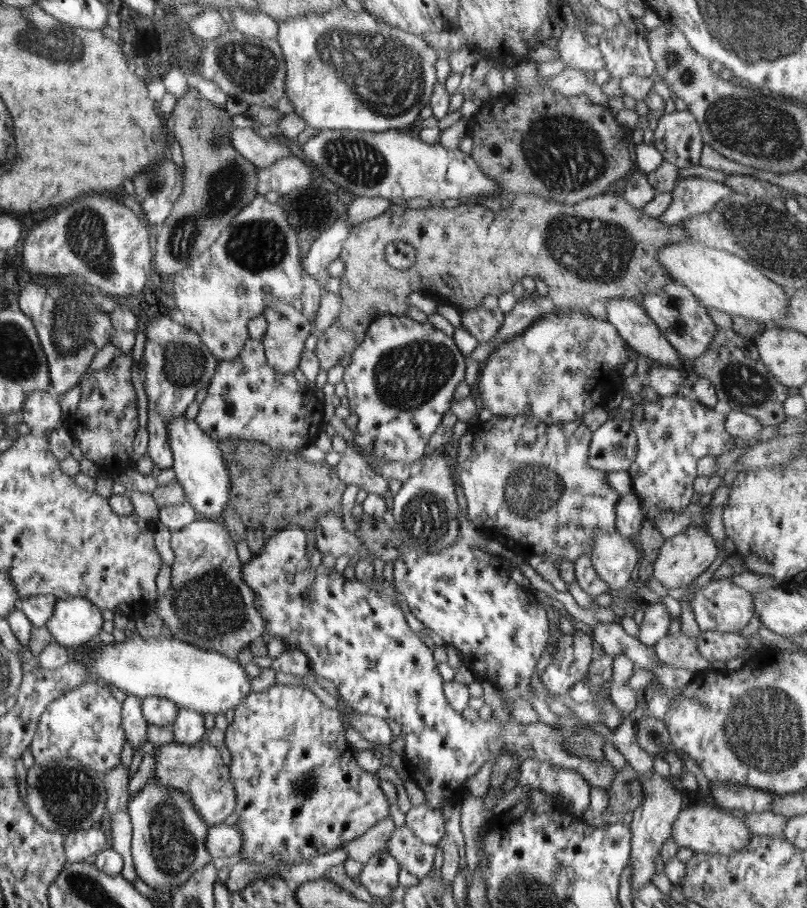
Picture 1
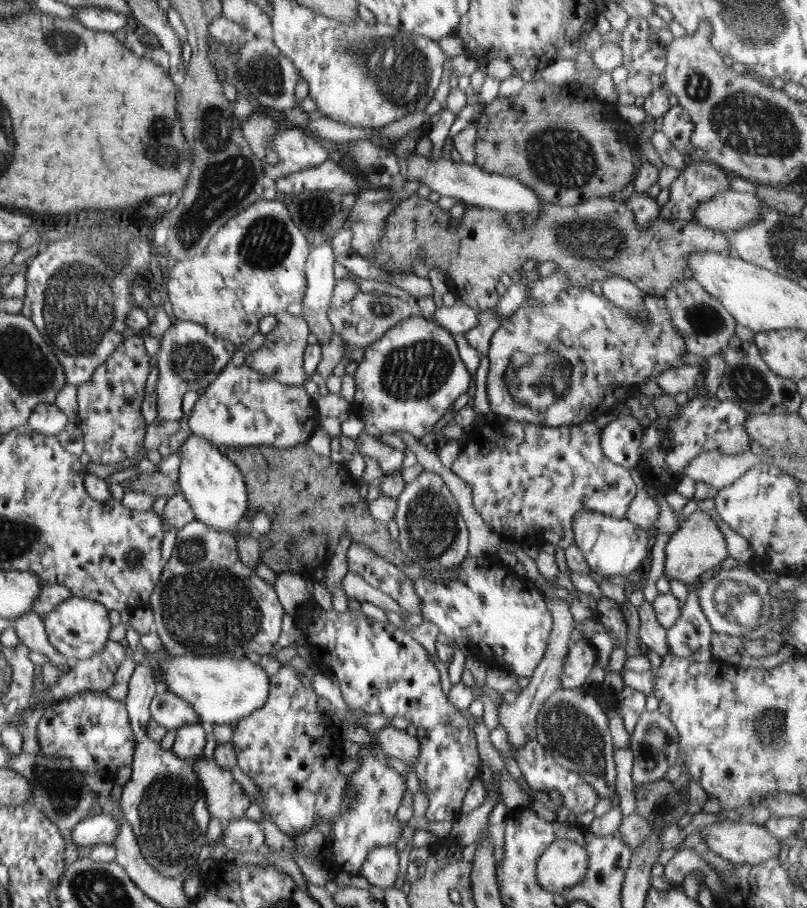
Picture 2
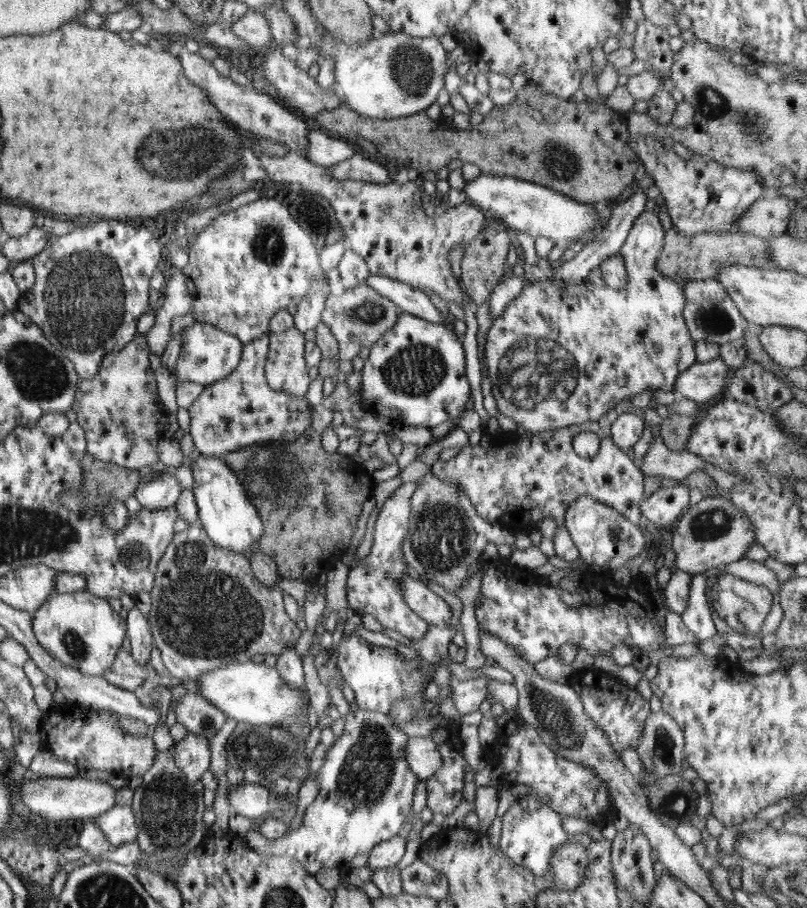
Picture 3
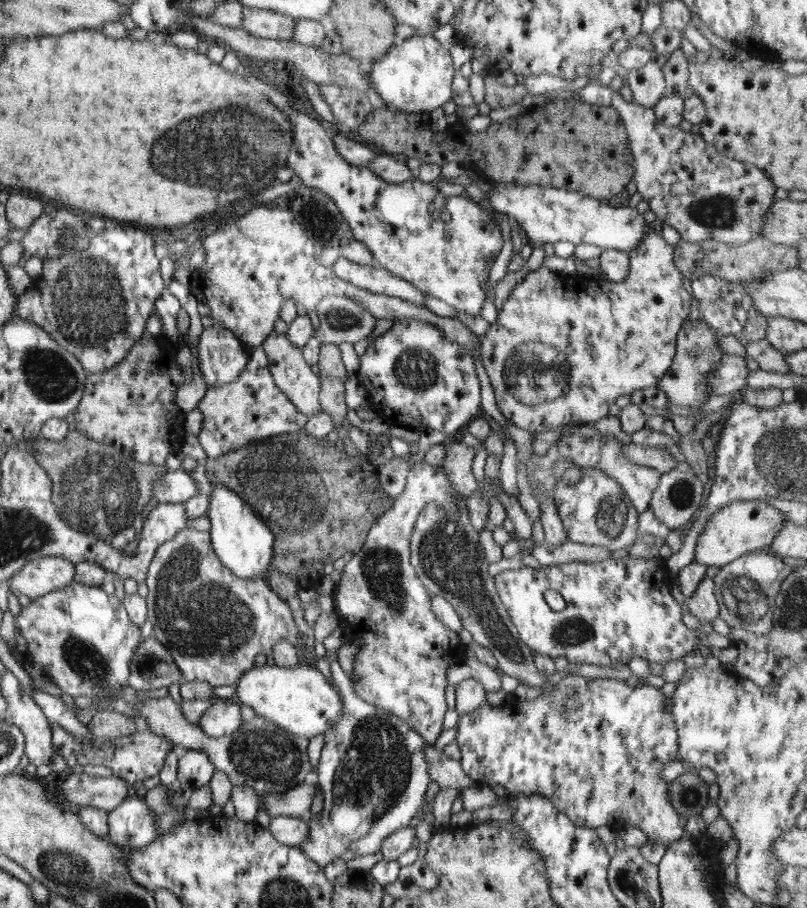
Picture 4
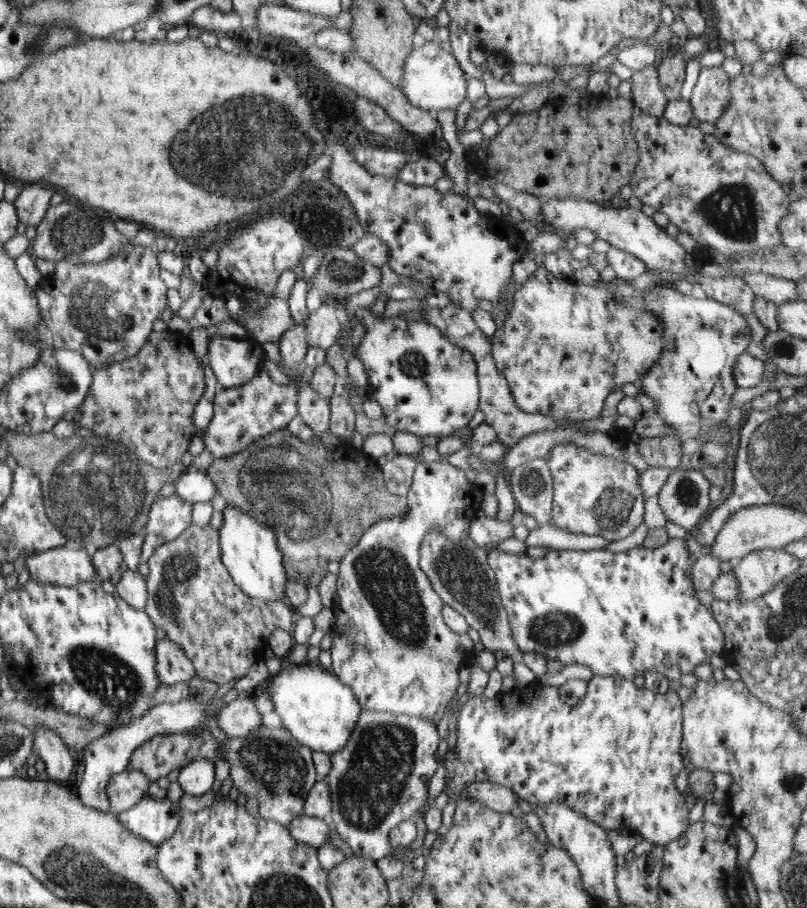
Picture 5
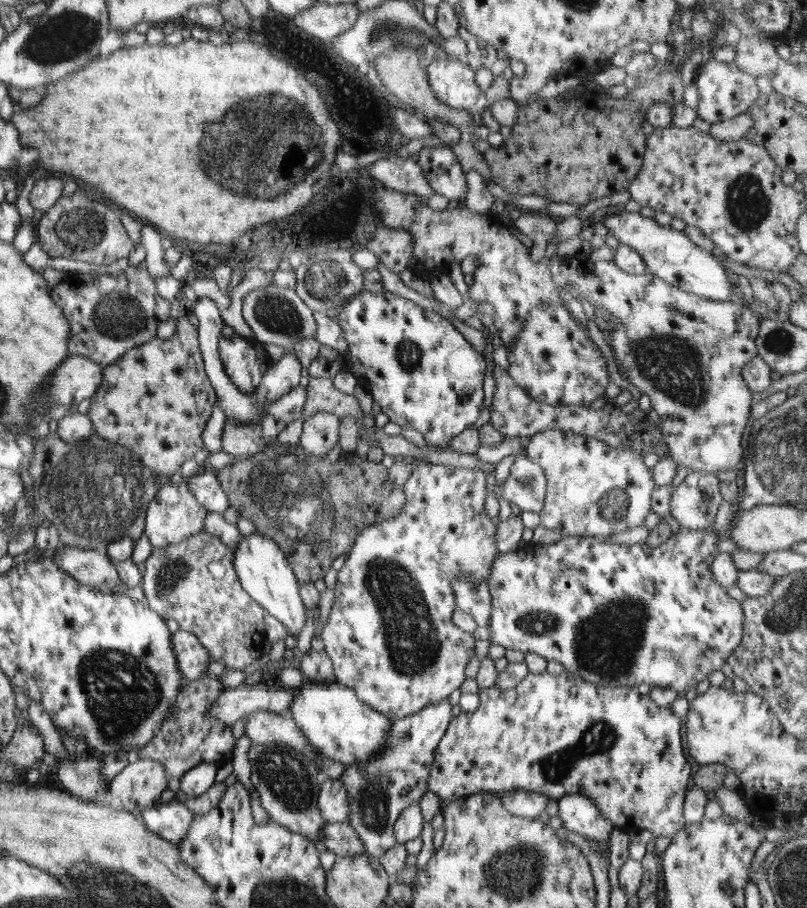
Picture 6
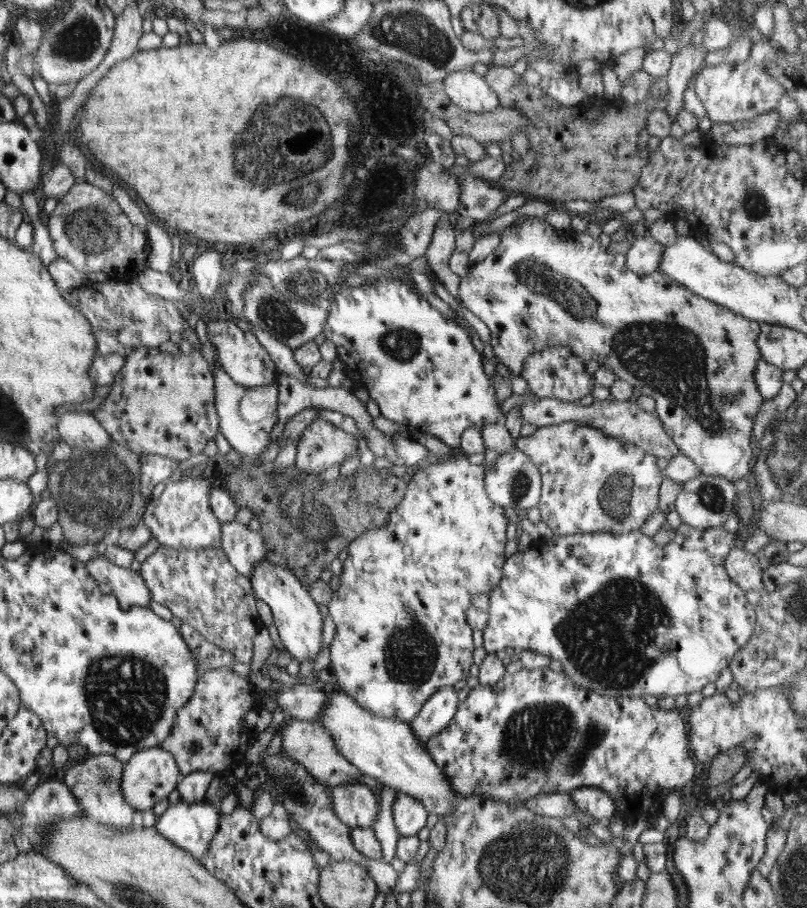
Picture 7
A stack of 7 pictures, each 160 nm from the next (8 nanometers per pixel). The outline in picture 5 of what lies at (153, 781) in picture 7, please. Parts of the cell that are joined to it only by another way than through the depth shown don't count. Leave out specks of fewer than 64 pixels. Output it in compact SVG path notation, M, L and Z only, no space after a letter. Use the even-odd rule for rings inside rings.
M124 769L111 777L107 784L110 811L116 815L132 808L148 795L149 778L142 771Z

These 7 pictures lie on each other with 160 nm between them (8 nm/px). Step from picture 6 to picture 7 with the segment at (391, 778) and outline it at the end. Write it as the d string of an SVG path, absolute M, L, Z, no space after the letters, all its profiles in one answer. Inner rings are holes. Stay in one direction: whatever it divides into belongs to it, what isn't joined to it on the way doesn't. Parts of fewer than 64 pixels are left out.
M452 685L440 687L409 723L413 728L414 738L420 740L420 744L426 747L426 742L430 742L430 738L437 737L437 734L448 726L458 703L458 693ZM384 785L379 800L379 815L372 826L375 830L376 838L382 847L380 862L390 863L392 858L397 856L397 842L401 834L397 831L394 824L392 807L396 795L400 793L395 788Z

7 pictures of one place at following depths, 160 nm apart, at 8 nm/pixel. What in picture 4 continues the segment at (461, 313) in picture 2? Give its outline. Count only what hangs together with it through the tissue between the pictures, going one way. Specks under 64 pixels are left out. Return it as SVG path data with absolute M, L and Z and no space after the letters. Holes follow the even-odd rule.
M340 254L334 264L335 276L356 284L364 291L395 296L413 302L415 305L426 307L424 294L410 282L394 276L392 272L388 272L376 264L360 266L360 264L354 263Z

